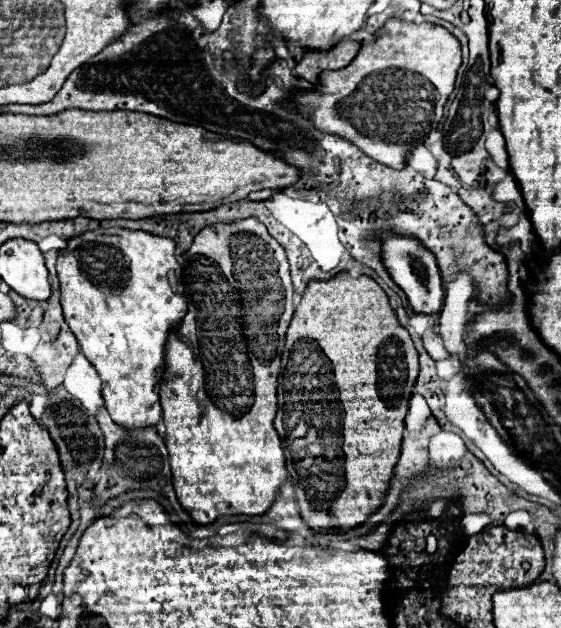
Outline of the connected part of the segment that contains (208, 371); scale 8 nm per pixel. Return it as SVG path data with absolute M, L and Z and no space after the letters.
M243 218L233 222L217 222L211 226L205 226L191 242L185 258L183 258L183 288L187 298L187 314L183 316L181 324L175 326L165 344L165 370L161 376L161 406L163 406L163 422L167 428L165 444L169 450L169 462L171 462L171 474L173 474L173 488L177 492L177 498L181 506L189 514L205 514L209 522L213 522L217 516L225 514L249 514L257 516L267 512L267 508L273 504L283 480L287 478L285 468L285 456L281 448L281 440L277 430L273 428L273 418L277 414L277 378L281 370L281 350L283 350L283 338L287 332L287 326L293 316L293 284L289 276L289 260L279 246L279 242L267 232L267 228L255 218Z

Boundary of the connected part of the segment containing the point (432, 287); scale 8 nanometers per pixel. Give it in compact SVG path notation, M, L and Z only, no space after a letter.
M381 234L383 250L381 258L391 278L407 292L409 304L415 312L439 312L443 304L443 284L439 276L439 268L435 264L435 256L415 238L397 236L397 234Z

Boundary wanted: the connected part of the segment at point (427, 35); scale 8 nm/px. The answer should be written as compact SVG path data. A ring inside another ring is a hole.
M389 20L387 30L379 32L373 42L363 44L359 54L347 68L321 72L319 86L323 86L323 92L317 88L295 92L295 96L289 102L289 108L291 112L301 110L303 116L307 116L321 132L343 136L379 164L403 170L407 152L411 152L413 146L425 142L427 134L439 126L443 106L455 88L459 66L461 66L459 40L443 26L435 26L429 22L421 22L417 26L413 22Z

